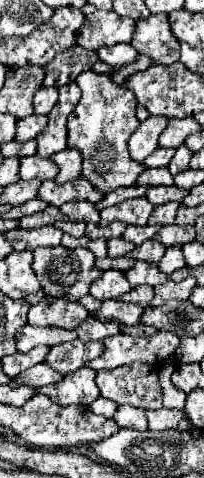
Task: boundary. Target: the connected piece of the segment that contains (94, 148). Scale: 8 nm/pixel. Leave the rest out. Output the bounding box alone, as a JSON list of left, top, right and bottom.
[68,70,146,194]

